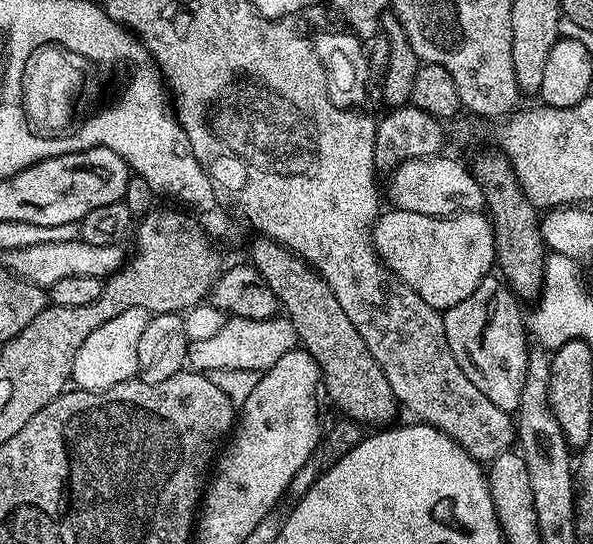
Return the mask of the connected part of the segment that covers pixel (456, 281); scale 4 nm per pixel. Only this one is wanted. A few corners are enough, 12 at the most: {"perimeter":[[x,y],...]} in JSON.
{"perimeter":[[390,208],[372,237],[433,310],[468,300],[496,262],[482,212]]}

